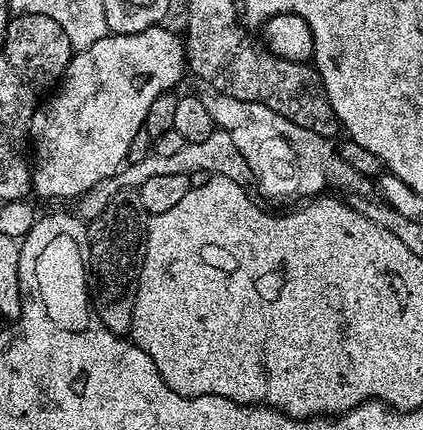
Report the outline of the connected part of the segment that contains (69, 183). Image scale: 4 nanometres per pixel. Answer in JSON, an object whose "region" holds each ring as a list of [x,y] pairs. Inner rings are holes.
{"region":[[[166,25],[157,27],[149,27],[140,33],[132,33],[131,35],[112,35],[107,33],[103,39],[96,41],[96,45],[92,45],[88,49],[71,54],[70,64],[66,67],[66,74],[62,76],[57,84],[56,92],[58,95],[51,94],[49,96],[50,104],[47,105],[46,111],[39,109],[35,111],[32,121],[30,122],[30,138],[32,144],[32,191],[36,196],[42,199],[71,199],[77,200],[85,195],[88,189],[92,189],[100,181],[111,179],[113,175],[117,175],[127,162],[126,154],[130,151],[130,146],[134,143],[134,138],[146,126],[146,118],[148,117],[148,109],[152,105],[152,101],[156,101],[156,97],[165,95],[175,90],[174,86],[182,79],[182,74],[187,74],[188,64],[186,61],[186,49],[181,38],[178,39],[172,32],[166,28]]]}

